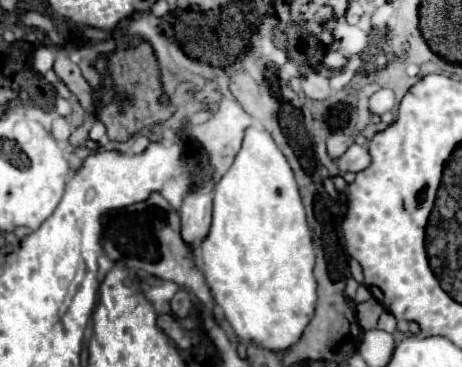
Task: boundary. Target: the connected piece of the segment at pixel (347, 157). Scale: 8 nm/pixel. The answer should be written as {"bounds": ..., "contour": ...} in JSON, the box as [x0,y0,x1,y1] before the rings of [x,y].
{"bounds":[335,144,371,174],"contour":[[[351,144],[347,148],[347,152],[341,158],[337,158],[335,162],[337,162],[341,174],[345,174],[345,172],[361,172],[371,164],[371,156],[369,156],[365,146]]]}

